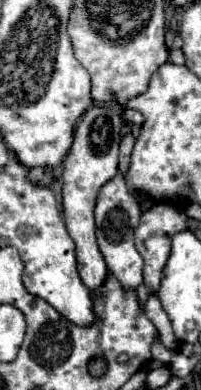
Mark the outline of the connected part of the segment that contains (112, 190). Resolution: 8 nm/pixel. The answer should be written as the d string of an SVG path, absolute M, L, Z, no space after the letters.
M117 174L113 180L109 180L97 196L97 206L95 206L95 224L97 224L97 244L99 250L105 258L107 270L127 288L133 290L143 282L143 258L135 248L135 240L133 240L133 232L139 224L139 206L133 198L133 194L129 192L127 184L125 184L125 176Z

